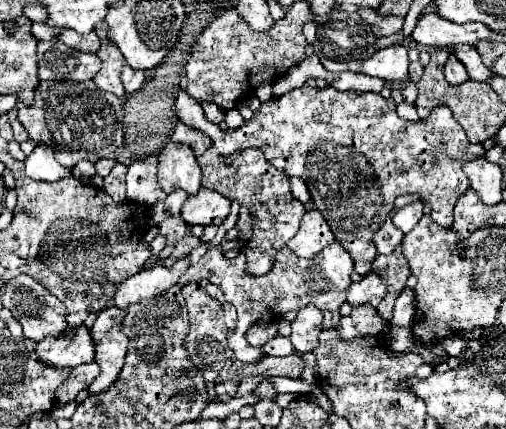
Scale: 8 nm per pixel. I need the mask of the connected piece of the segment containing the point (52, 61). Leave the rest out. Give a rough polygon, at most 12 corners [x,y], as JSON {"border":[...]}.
{"border":[[38,42],[40,80],[92,80],[96,54]]}

